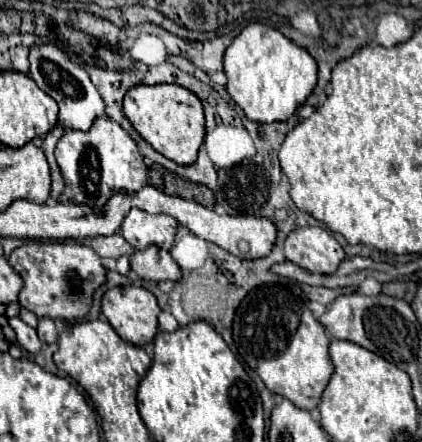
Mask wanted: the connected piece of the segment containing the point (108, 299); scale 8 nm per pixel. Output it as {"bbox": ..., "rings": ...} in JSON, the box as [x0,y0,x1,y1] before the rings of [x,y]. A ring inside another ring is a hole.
{"bbox":[103,286,161,346],"rings":[[[121,286],[121,288],[111,288],[109,292],[105,292],[103,296],[103,316],[109,320],[109,324],[115,328],[115,332],[129,344],[135,346],[145,346],[147,342],[153,342],[153,338],[159,332],[159,324],[157,324],[157,316],[161,312],[157,298],[147,292],[141,286]]]}

